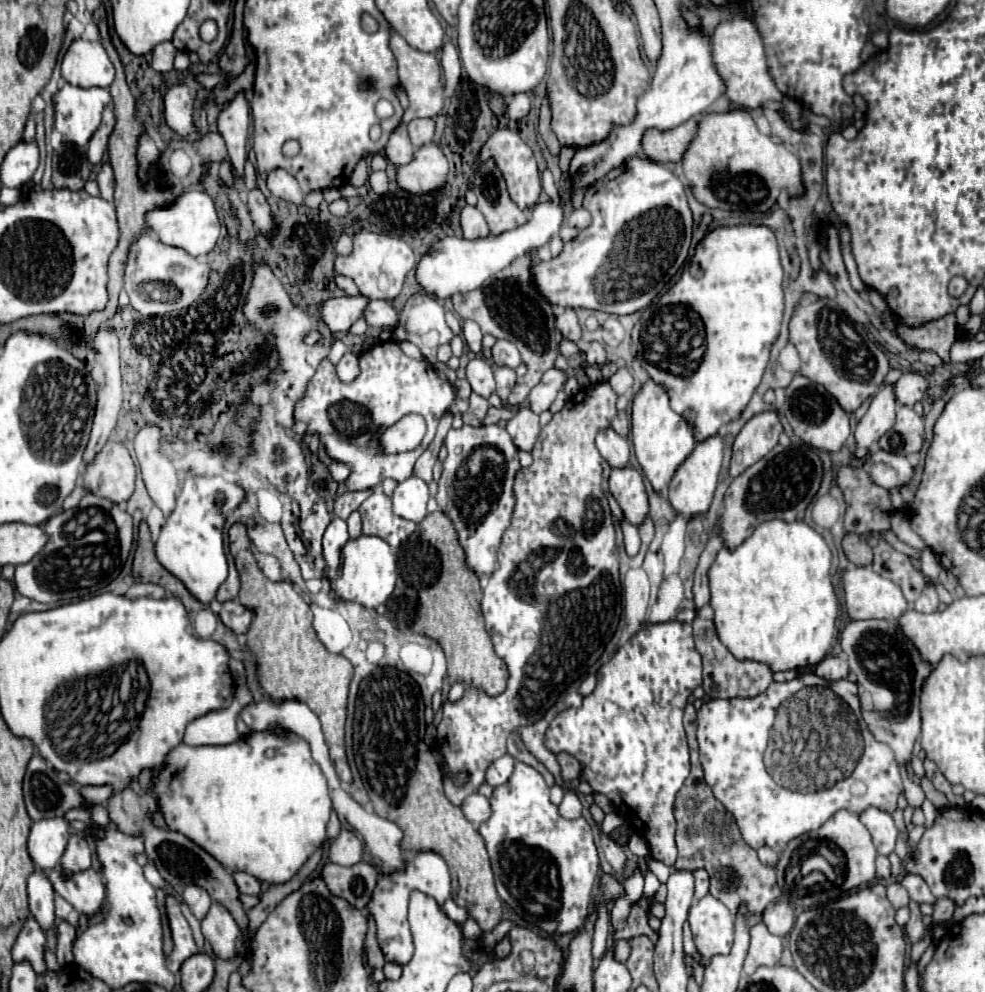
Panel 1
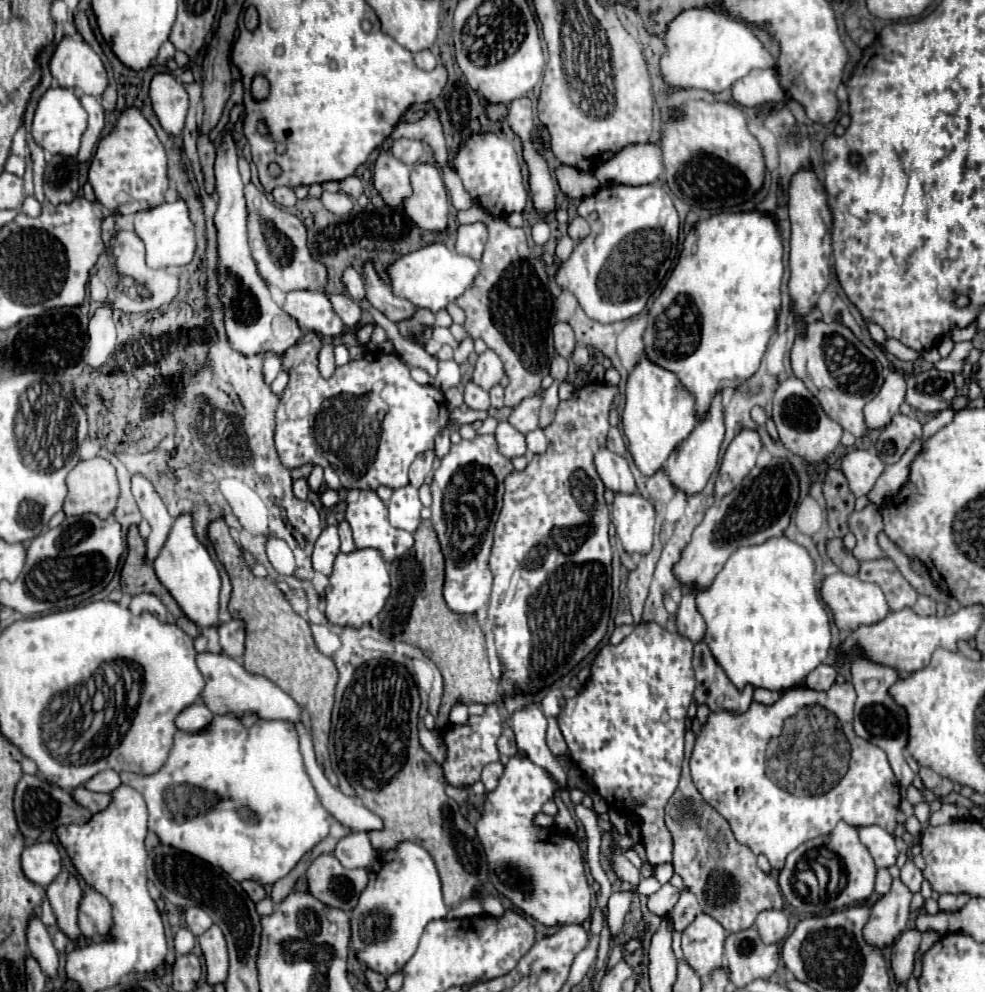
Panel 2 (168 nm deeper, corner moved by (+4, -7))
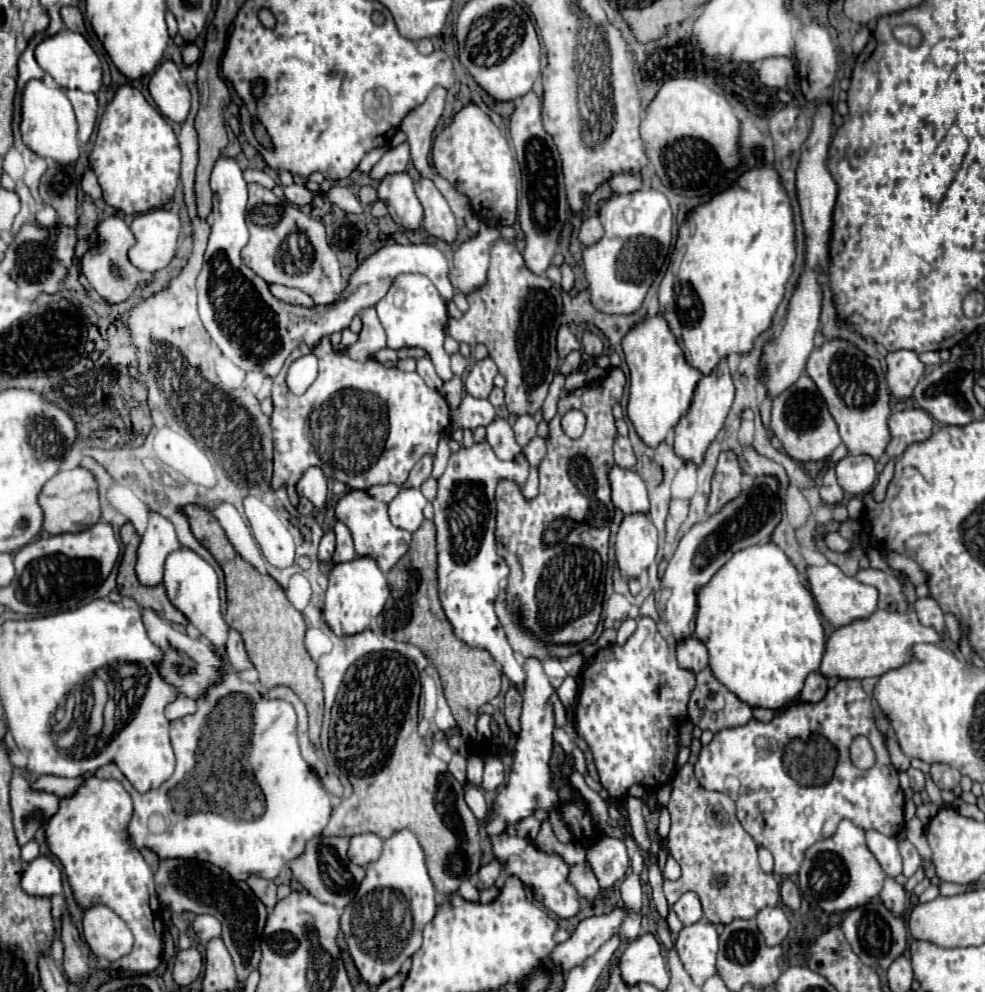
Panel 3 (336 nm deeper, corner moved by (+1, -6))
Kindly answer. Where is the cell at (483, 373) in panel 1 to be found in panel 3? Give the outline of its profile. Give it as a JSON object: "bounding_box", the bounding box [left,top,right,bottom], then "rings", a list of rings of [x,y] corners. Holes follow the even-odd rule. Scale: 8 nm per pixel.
{"bounding_box":[450,395,496,431],"rings":[[[464,395],[460,405],[452,411],[450,431],[456,429],[476,429],[478,425],[490,425],[496,417],[496,409],[488,399],[476,399],[472,395]]]}

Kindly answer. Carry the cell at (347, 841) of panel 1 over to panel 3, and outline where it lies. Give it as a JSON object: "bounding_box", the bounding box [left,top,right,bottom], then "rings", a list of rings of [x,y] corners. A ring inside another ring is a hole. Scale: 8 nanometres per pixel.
{"bounding_box":[348,833,382,865],"rings":[[[362,833],[350,839],[348,857],[356,865],[366,865],[370,861],[376,861],[382,853],[382,839],[374,833]]]}

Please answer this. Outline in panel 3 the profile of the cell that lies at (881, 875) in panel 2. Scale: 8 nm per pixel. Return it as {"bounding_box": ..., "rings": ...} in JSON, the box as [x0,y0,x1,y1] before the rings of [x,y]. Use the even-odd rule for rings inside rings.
{"bounding_box":[880,877,906,917],"rings":[[[892,877],[886,879],[884,889],[880,893],[880,899],[882,899],[882,903],[886,905],[886,909],[894,917],[904,917],[904,911],[906,911],[906,891]]]}

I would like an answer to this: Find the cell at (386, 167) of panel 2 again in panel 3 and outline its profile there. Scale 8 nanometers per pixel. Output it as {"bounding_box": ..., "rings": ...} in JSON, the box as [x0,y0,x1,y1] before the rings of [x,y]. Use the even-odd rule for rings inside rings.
{"bounding_box":[378,173,424,231],"rings":[[[394,173],[384,177],[378,185],[378,199],[386,203],[388,213],[396,225],[408,231],[422,229],[424,211],[408,173]]]}

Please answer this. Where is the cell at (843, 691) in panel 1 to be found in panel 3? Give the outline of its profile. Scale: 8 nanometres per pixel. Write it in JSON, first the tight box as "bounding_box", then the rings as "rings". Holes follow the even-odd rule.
{"bounding_box":[694,679,904,877],"rings":[[[858,679],[838,681],[838,685],[832,687],[826,693],[826,697],[822,701],[818,701],[818,703],[796,703],[796,705],[788,707],[786,711],[778,713],[770,723],[760,723],[756,719],[750,719],[742,727],[722,729],[720,733],[716,733],[712,743],[702,747],[700,759],[698,759],[696,767],[694,767],[696,779],[700,781],[700,785],[704,789],[720,791],[720,793],[726,793],[726,795],[730,795],[734,799],[740,823],[754,837],[754,841],[758,845],[766,847],[772,853],[774,873],[778,873],[778,875],[786,875],[786,877],[796,875],[802,861],[804,861],[806,849],[812,847],[820,839],[832,837],[842,819],[850,819],[854,825],[858,825],[862,829],[874,829],[874,831],[880,831],[880,833],[884,833],[888,837],[896,837],[896,835],[900,835],[900,831],[904,831],[904,791],[900,789],[898,771],[894,769],[894,765],[890,761],[890,755],[888,755],[886,745],[884,745],[884,737],[876,727],[874,711],[876,711],[876,703],[874,703],[874,699],[870,695],[864,693]],[[812,735],[826,737],[834,745],[834,749],[838,751],[838,763],[834,767],[834,775],[822,787],[804,787],[804,785],[800,785],[798,781],[794,781],[786,773],[784,763],[782,763],[784,747],[790,743],[790,739],[802,737],[804,741],[810,741]],[[856,735],[868,737],[872,747],[874,747],[876,763],[868,771],[862,771],[862,769],[854,767],[852,761],[850,761],[848,747],[850,747],[850,743],[852,743],[852,739]]]}

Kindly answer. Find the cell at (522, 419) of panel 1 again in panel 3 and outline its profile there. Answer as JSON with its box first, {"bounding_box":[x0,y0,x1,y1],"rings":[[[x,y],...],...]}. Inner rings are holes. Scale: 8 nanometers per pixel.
{"bounding_box":[486,419,522,461],"rings":[[[494,419],[492,425],[486,427],[486,441],[502,461],[510,461],[522,451],[520,445],[516,445],[514,431],[506,419]]]}

